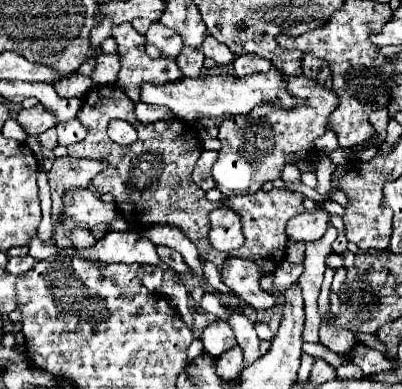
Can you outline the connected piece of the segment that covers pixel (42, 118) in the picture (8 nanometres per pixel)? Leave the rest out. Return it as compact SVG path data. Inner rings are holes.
M39 103L31 109L19 109L17 123L23 127L27 135L41 135L43 131L55 125L55 117Z

